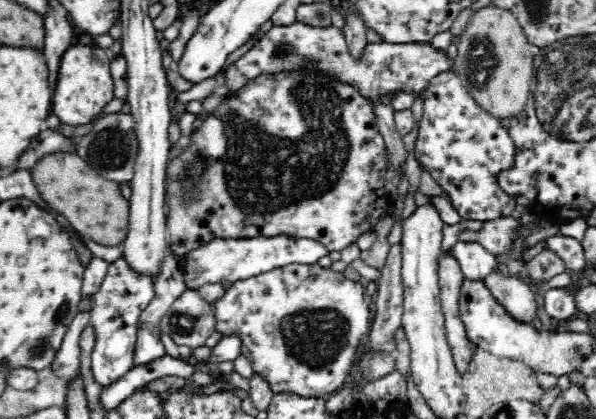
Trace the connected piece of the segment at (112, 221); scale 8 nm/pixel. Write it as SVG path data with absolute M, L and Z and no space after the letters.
M61 150L41 156L28 171L46 204L64 214L79 234L102 246L115 247L124 242L129 223L129 201L123 197L119 182L100 176L76 152Z

